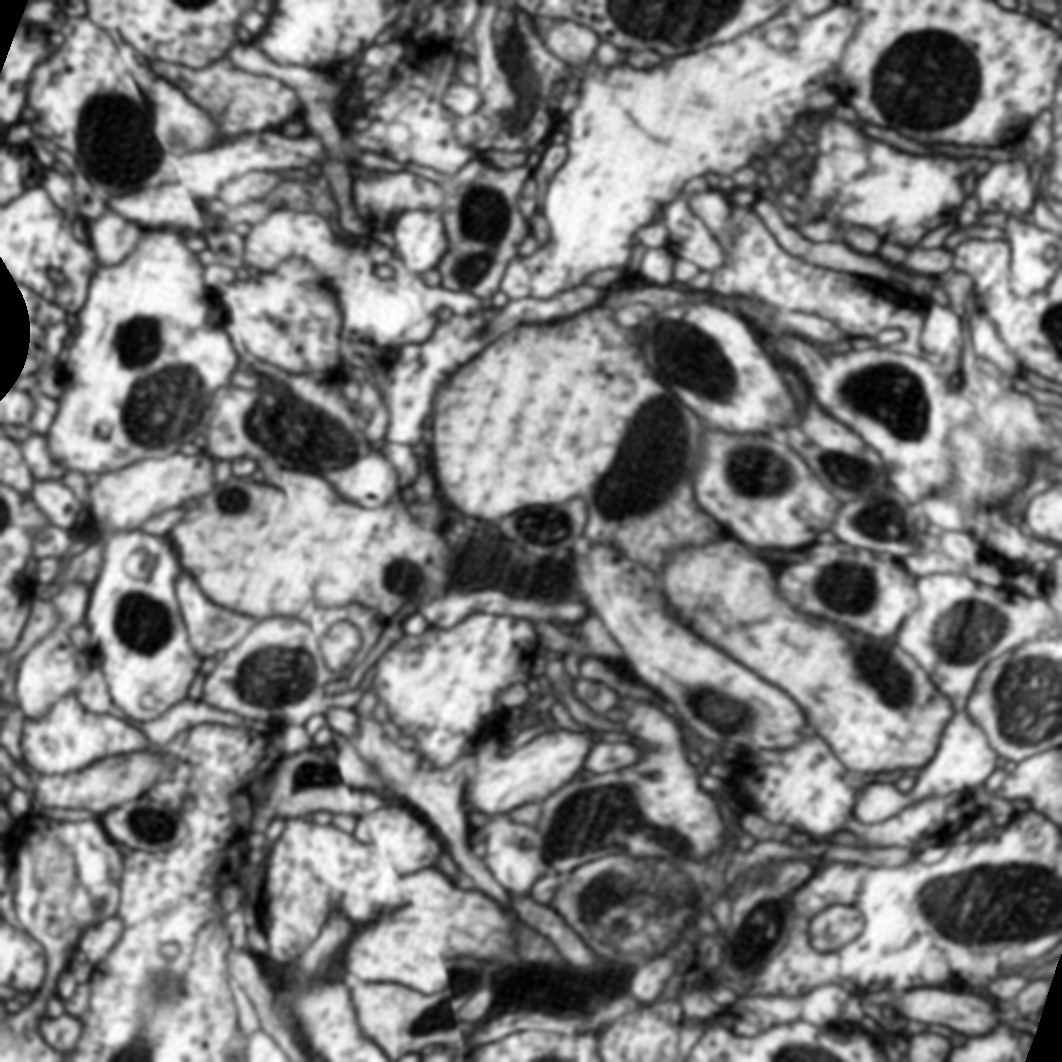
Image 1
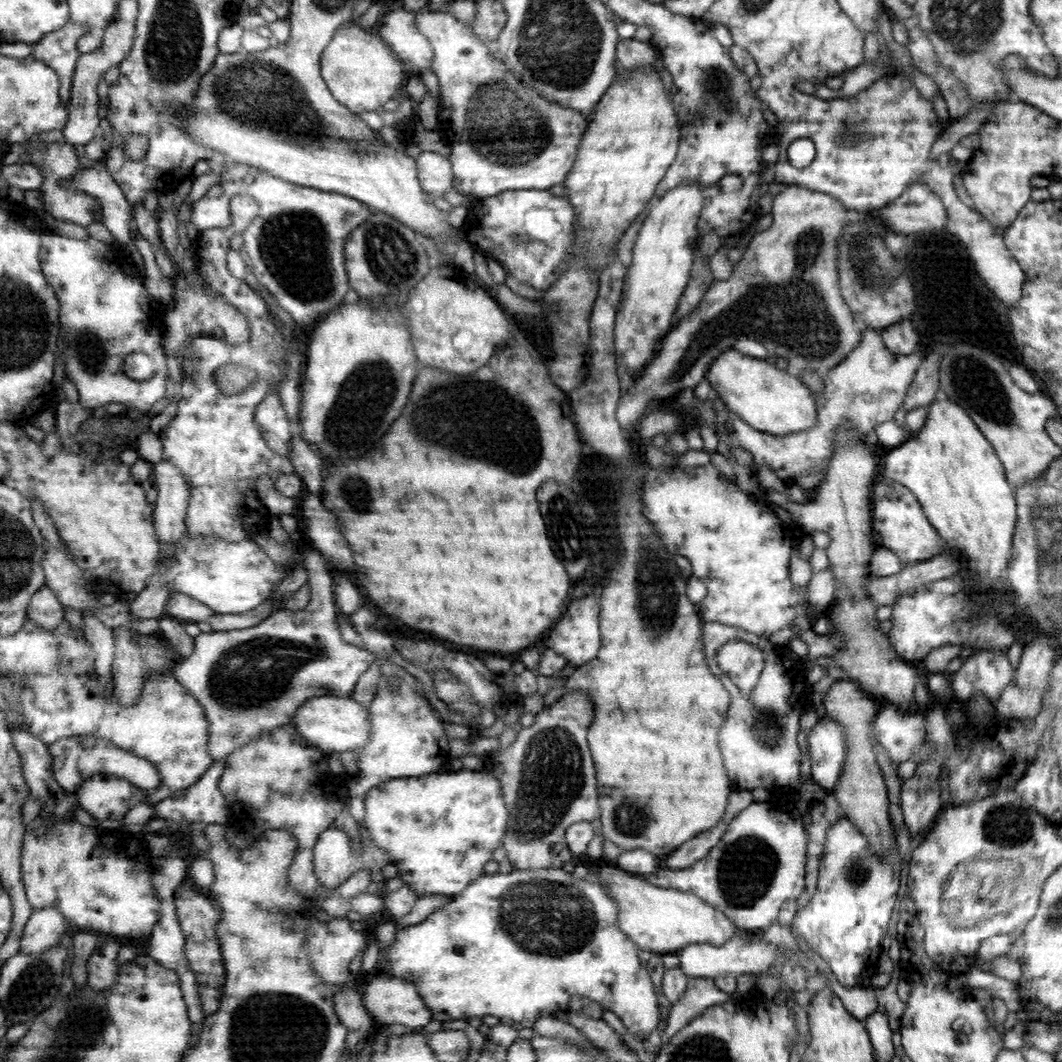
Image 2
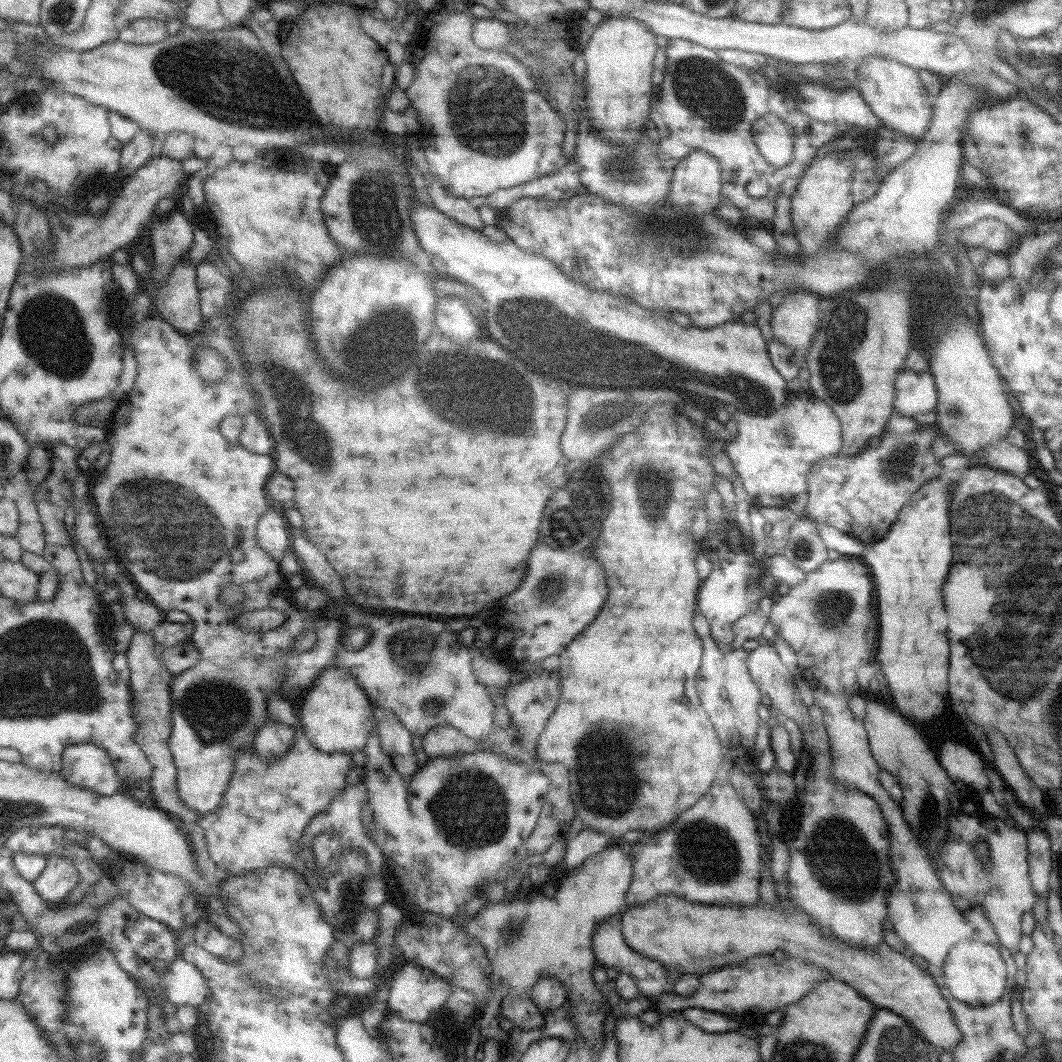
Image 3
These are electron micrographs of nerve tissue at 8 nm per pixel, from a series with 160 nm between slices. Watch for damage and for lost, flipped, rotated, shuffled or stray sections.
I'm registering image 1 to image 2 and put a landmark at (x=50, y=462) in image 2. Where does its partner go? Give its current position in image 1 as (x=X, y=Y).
(x=765, y=84)

